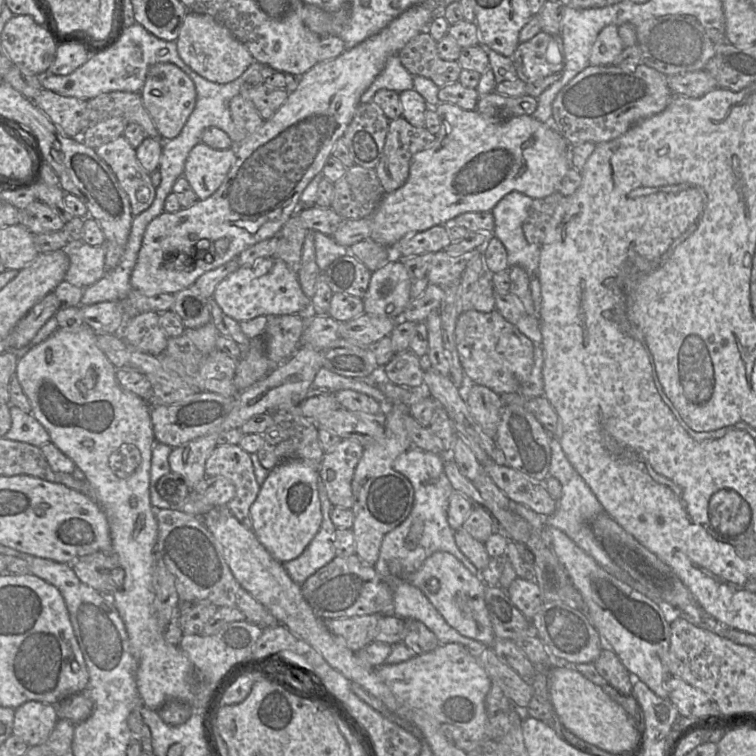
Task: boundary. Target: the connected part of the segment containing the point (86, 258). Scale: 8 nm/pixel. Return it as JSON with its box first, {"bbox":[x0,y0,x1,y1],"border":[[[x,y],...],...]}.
{"bbox":[62,241,107,287],"border":[[[70,241],[62,250],[70,258],[70,267],[64,281],[76,287],[91,286],[107,271],[106,250],[103,246],[90,246],[83,241]]]}

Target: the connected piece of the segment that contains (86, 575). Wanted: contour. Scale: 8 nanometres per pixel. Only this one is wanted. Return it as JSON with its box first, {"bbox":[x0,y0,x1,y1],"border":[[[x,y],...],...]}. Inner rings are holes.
{"bbox":[68,548,124,595],"border":[[[112,548],[80,557],[68,565],[80,581],[103,595],[113,595],[122,586],[124,571]]]}

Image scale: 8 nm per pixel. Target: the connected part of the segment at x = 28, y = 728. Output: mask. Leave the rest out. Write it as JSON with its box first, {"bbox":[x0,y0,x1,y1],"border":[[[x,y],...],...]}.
{"bbox":[13,700,58,747],"border":[[[31,700],[15,709],[13,733],[29,747],[44,743],[53,730],[58,715],[55,705]]]}

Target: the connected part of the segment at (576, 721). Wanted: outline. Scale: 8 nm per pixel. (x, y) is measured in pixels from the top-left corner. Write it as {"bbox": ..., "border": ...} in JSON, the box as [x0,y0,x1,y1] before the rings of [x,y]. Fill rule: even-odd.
{"bbox":[548,667,637,754],"border":[[[574,667],[548,669],[548,691],[563,726],[581,740],[611,754],[622,754],[634,747],[637,733],[629,713]]]}

